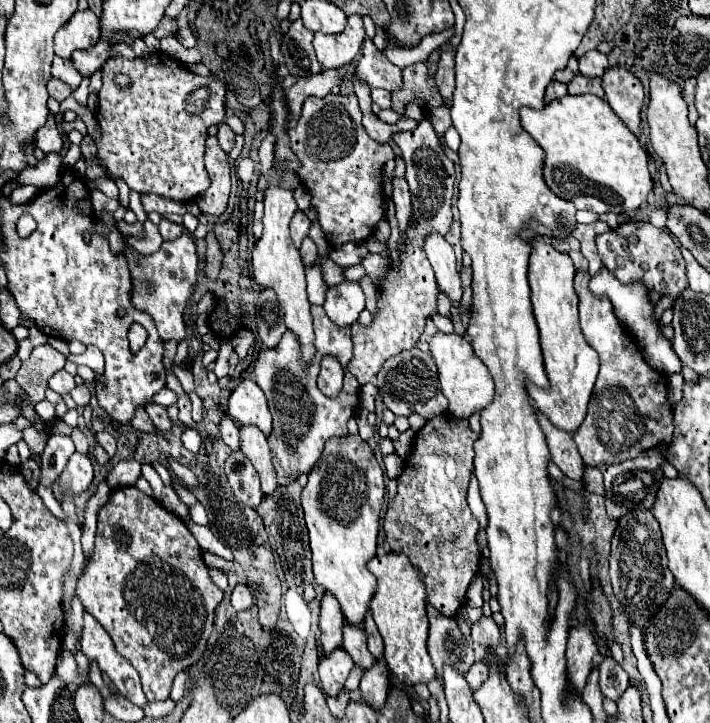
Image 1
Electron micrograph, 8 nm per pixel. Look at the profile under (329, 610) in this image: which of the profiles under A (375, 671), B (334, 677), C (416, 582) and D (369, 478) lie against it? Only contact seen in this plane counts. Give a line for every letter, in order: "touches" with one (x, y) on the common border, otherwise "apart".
A: apart
B: touches (332, 650)
C: apart
D: touches (337, 602)

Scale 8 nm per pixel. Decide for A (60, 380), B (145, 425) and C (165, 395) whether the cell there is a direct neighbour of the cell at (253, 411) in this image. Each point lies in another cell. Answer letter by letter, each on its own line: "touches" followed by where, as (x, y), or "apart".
A: apart
B: apart
C: apart

